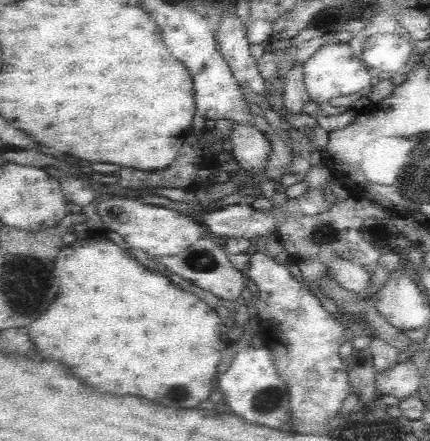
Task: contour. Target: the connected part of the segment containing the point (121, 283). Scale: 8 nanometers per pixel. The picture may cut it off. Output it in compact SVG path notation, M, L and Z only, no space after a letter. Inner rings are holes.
M94 236L92 240L76 240L72 246L64 245L62 254L58 254L54 267L54 275L60 282L60 290L54 298L54 302L48 306L48 310L38 316L38 320L34 320L29 324L28 332L30 332L30 340L36 344L38 352L44 354L44 358L54 358L54 360L64 360L74 376L94 388L112 392L112 394L132 394L132 396L144 396L148 400L160 402L164 406L174 406L174 408L197 408L204 400L210 397L212 390L212 380L216 376L217 367L220 364L222 350L228 348L228 344L222 340L222 330L220 326L224 320L218 316L216 310L209 307L208 304L200 299L192 292L186 292L178 286L174 286L172 282L168 282L166 276L160 276L158 272L146 270L144 266L140 266L134 258L130 258L120 246L112 244L106 236Z

